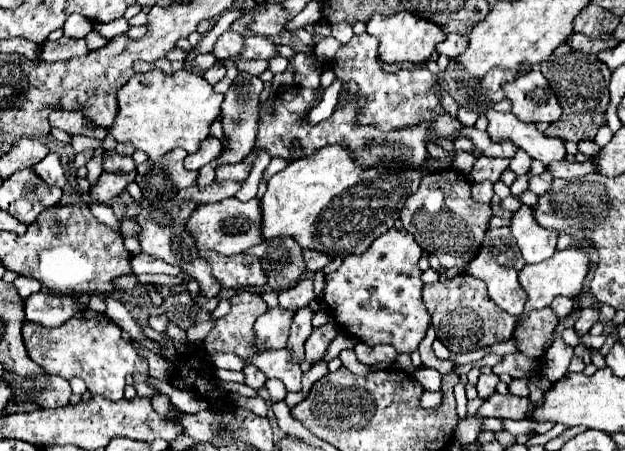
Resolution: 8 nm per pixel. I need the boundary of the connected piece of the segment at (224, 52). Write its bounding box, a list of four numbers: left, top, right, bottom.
[212,30,244,60]

